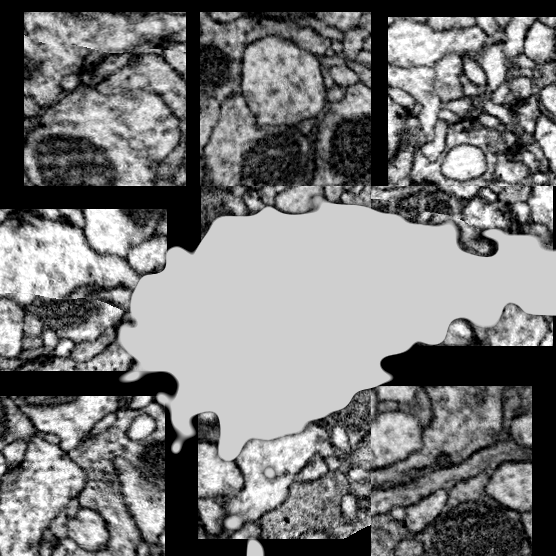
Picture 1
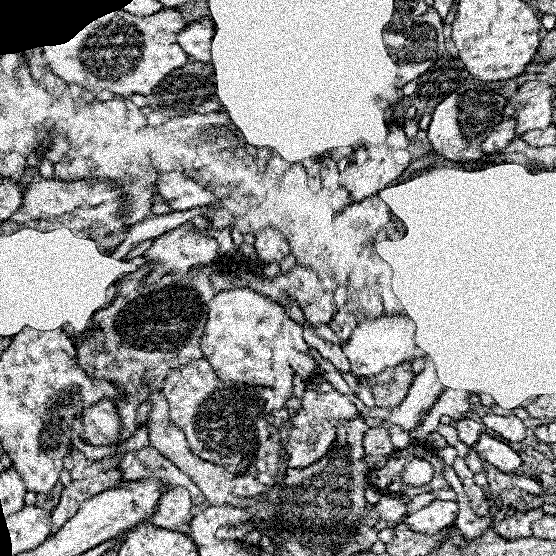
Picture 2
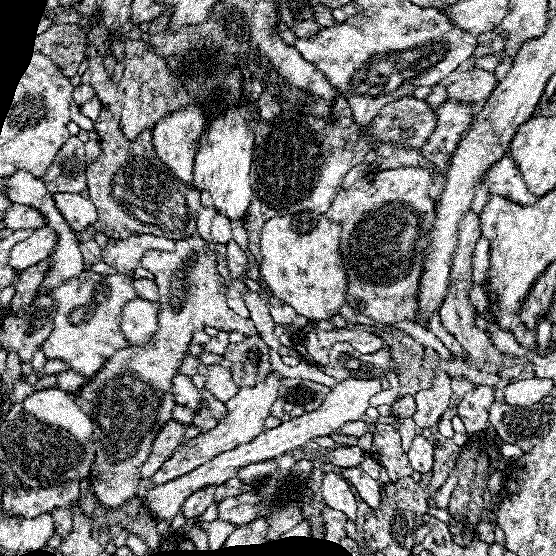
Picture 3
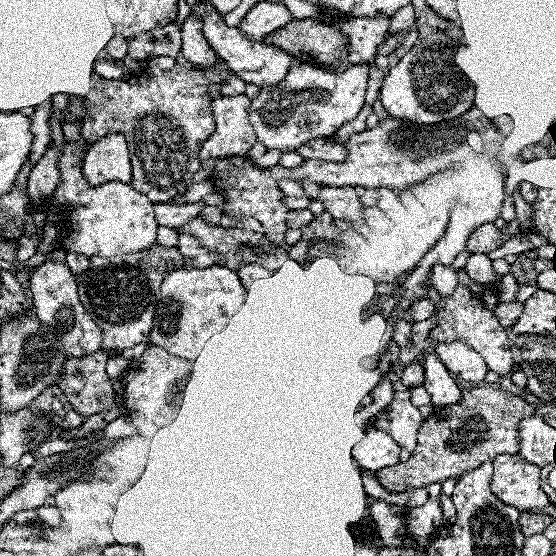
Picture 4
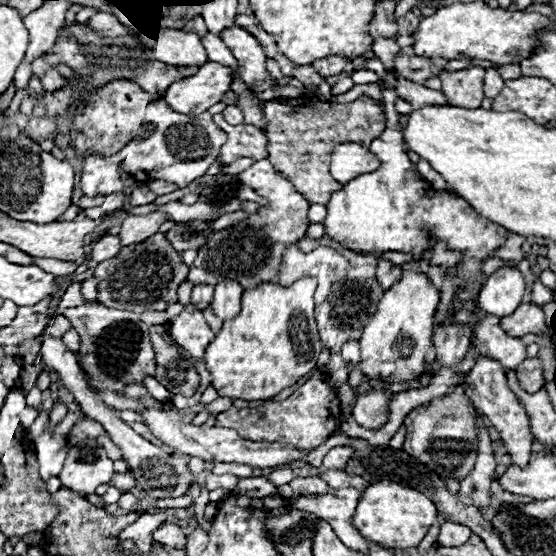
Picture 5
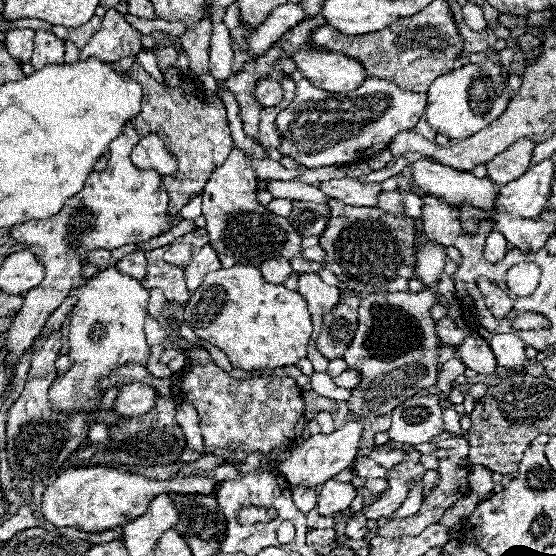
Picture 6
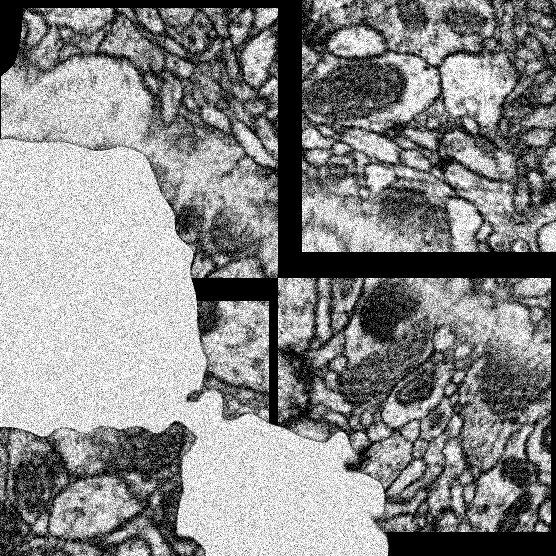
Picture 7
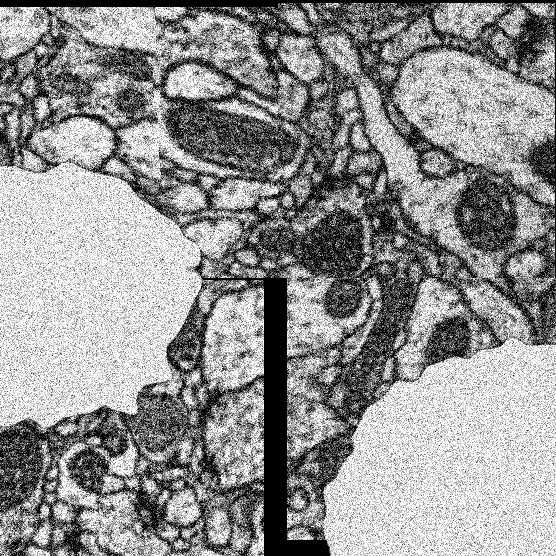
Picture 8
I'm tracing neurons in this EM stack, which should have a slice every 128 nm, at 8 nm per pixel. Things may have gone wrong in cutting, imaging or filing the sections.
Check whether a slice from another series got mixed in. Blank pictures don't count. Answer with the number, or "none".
none

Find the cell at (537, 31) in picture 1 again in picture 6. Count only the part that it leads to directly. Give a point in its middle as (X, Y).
(495, 244)

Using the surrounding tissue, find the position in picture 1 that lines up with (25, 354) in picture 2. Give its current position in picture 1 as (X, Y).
(36, 470)

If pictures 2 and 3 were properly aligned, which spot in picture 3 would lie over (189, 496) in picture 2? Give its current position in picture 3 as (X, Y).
(483, 187)

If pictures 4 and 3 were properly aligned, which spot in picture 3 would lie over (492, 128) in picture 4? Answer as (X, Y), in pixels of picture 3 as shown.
(92, 502)

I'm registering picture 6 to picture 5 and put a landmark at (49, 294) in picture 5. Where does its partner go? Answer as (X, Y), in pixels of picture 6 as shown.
(448, 235)

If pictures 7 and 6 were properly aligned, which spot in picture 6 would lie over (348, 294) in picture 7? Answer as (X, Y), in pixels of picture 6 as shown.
(346, 329)

